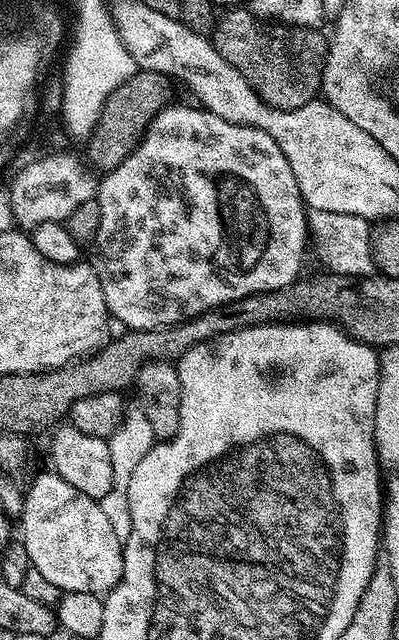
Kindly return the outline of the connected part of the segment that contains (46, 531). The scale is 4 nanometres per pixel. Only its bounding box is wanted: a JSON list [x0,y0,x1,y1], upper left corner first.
[19,470,123,594]

